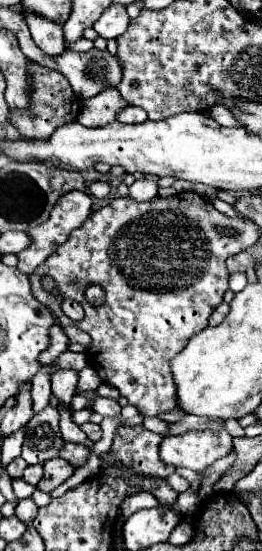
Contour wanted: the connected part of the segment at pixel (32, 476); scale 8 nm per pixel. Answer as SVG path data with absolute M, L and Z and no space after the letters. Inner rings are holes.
M28 465L22 479L30 485L38 485L38 481L42 479L42 465Z

